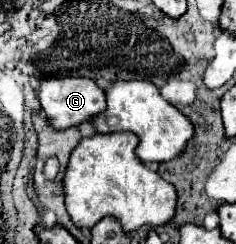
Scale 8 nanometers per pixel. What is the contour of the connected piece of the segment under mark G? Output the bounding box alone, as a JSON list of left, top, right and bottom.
[39,78,105,130]

